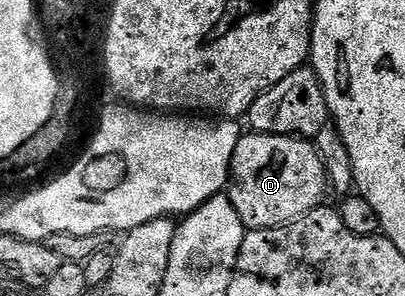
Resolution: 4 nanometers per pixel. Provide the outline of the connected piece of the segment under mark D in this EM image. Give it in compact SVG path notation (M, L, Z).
M242 134L239 145L235 145L231 186L227 194L235 205L243 225L247 229L262 231L268 227L283 227L294 223L309 211L322 206L326 202L325 191L330 190L329 178L316 146L310 140L295 135L258 135Z

